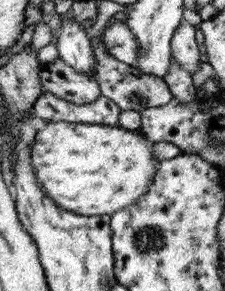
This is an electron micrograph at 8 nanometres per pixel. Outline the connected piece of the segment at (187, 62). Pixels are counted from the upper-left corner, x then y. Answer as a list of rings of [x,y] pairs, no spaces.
[[[180,24],[170,38],[170,56],[173,62],[184,71],[192,74],[199,70],[199,51],[197,51],[198,29],[191,24]]]

